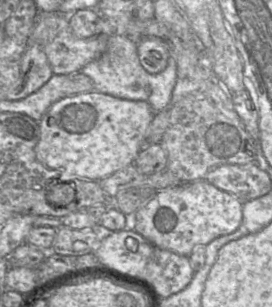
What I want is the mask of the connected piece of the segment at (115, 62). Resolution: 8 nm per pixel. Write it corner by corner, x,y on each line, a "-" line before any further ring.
121,35
110,36
104,54
84,66
80,72
93,80
96,92
120,99
145,101
156,113
171,105
172,93
177,80
177,64
174,57
170,55
165,70
151,74
140,63
137,43

